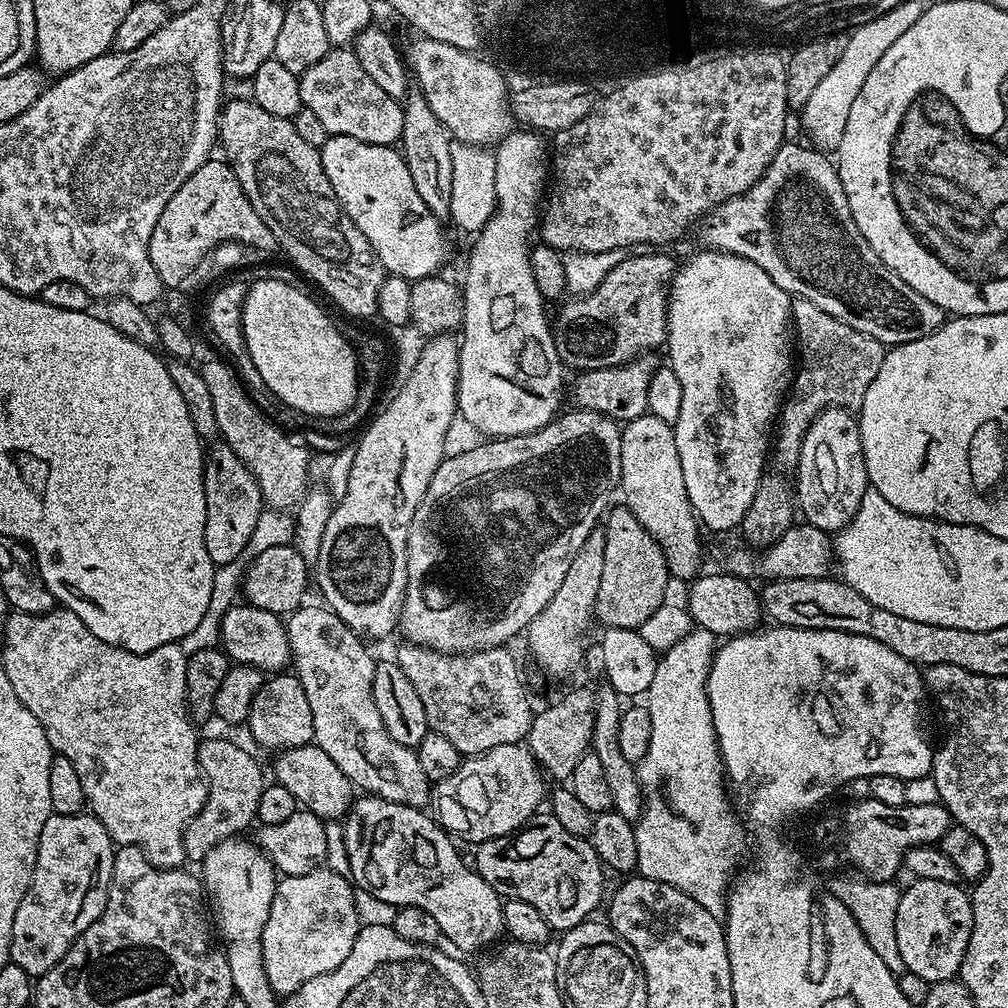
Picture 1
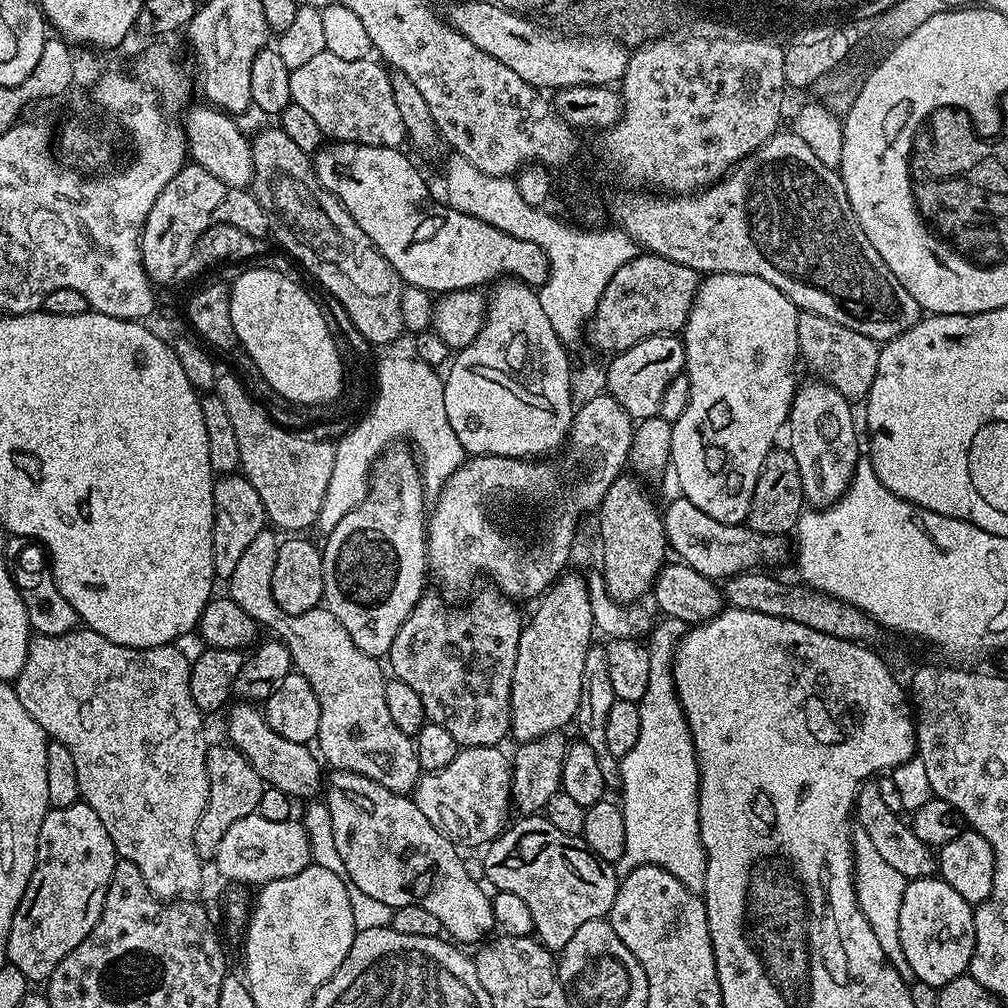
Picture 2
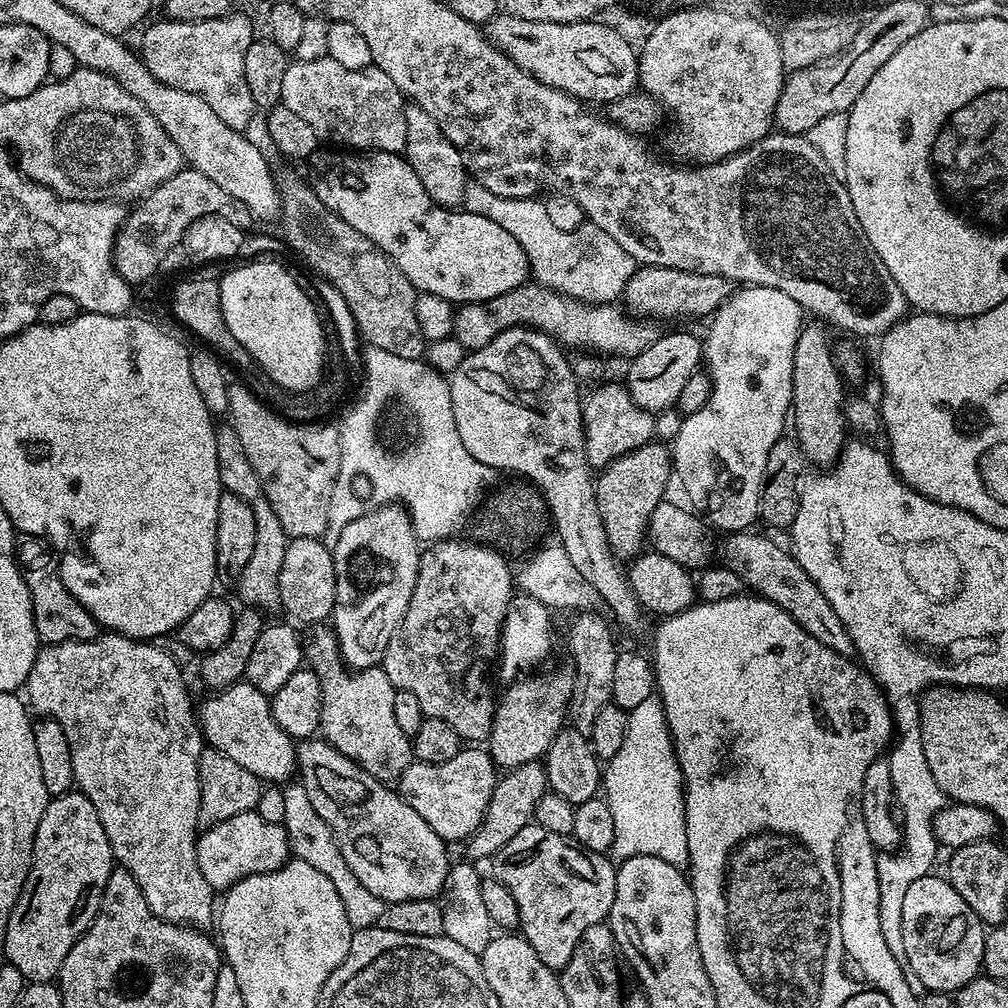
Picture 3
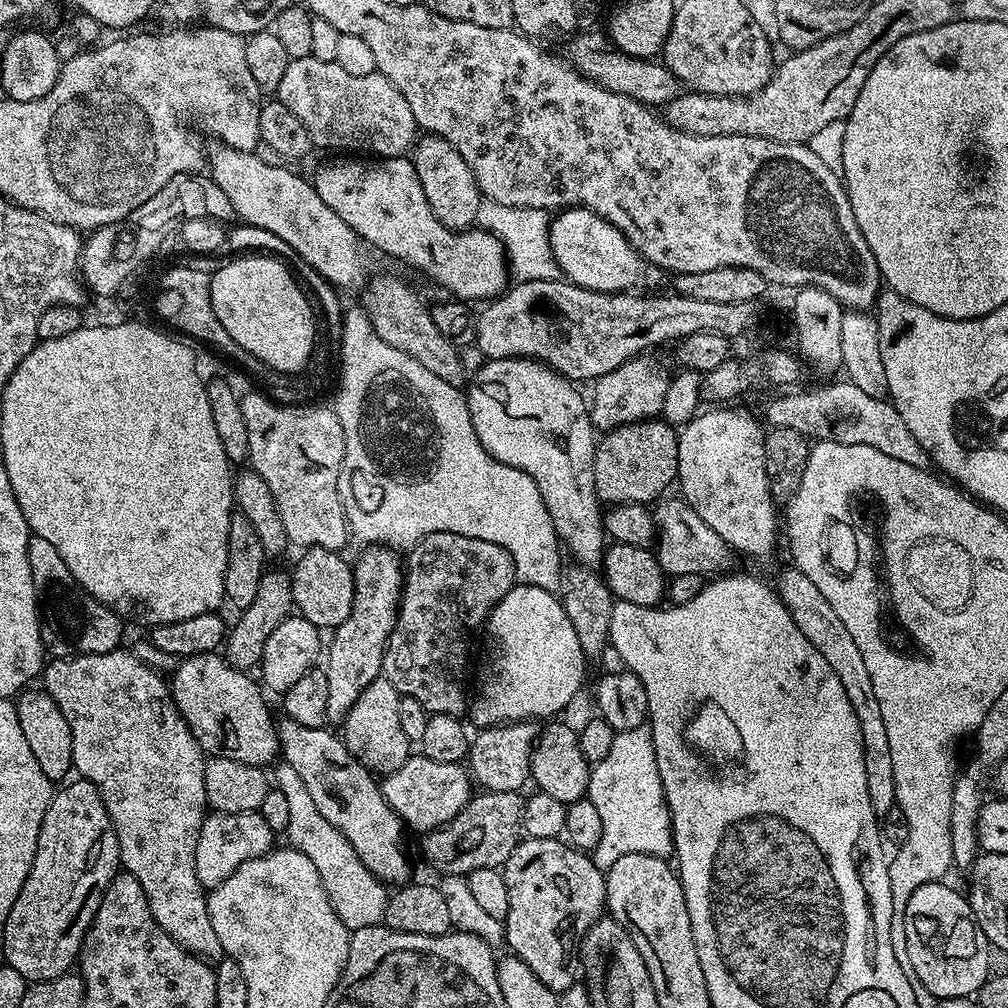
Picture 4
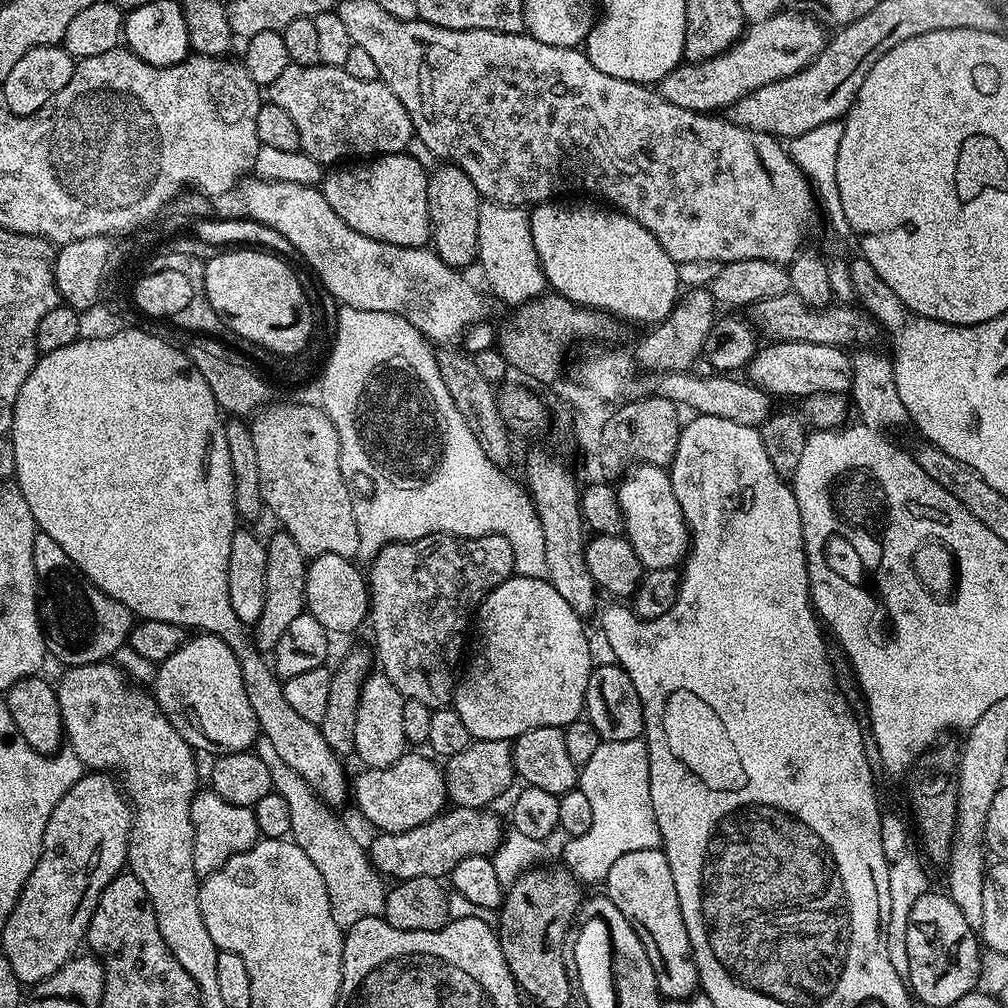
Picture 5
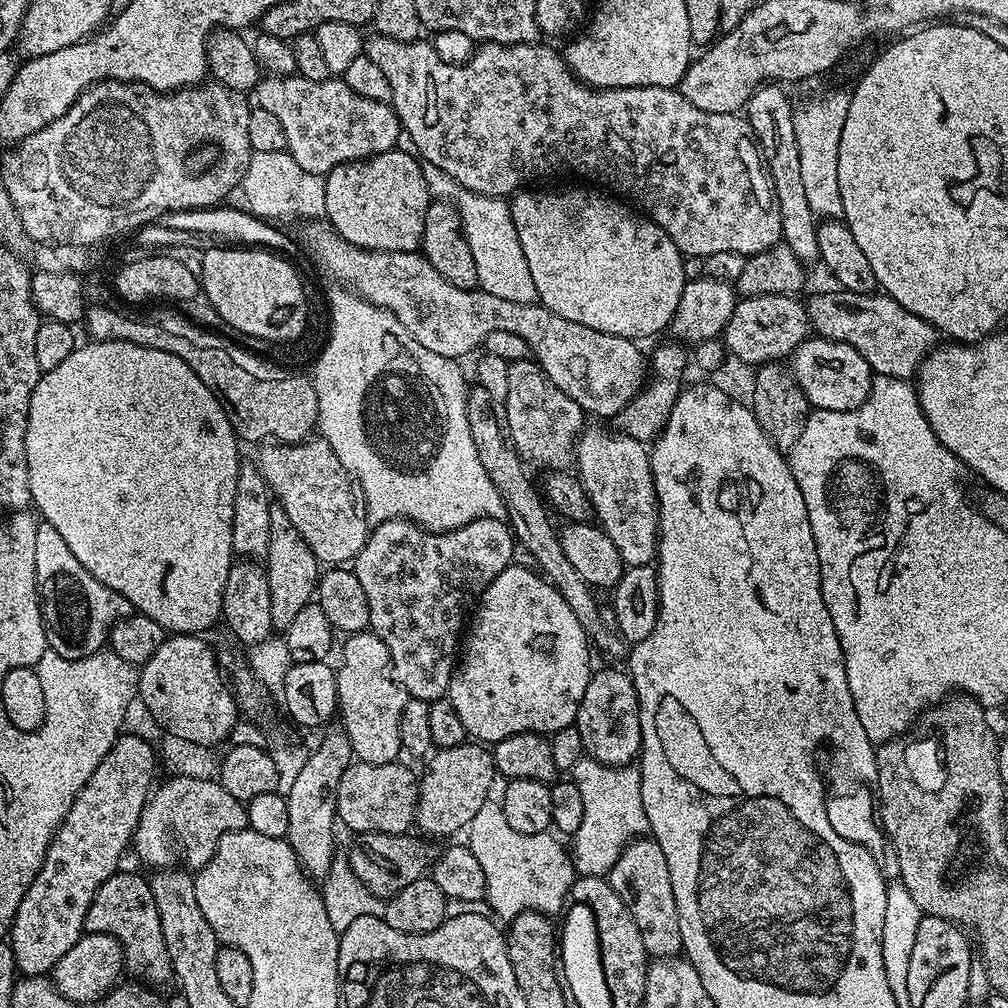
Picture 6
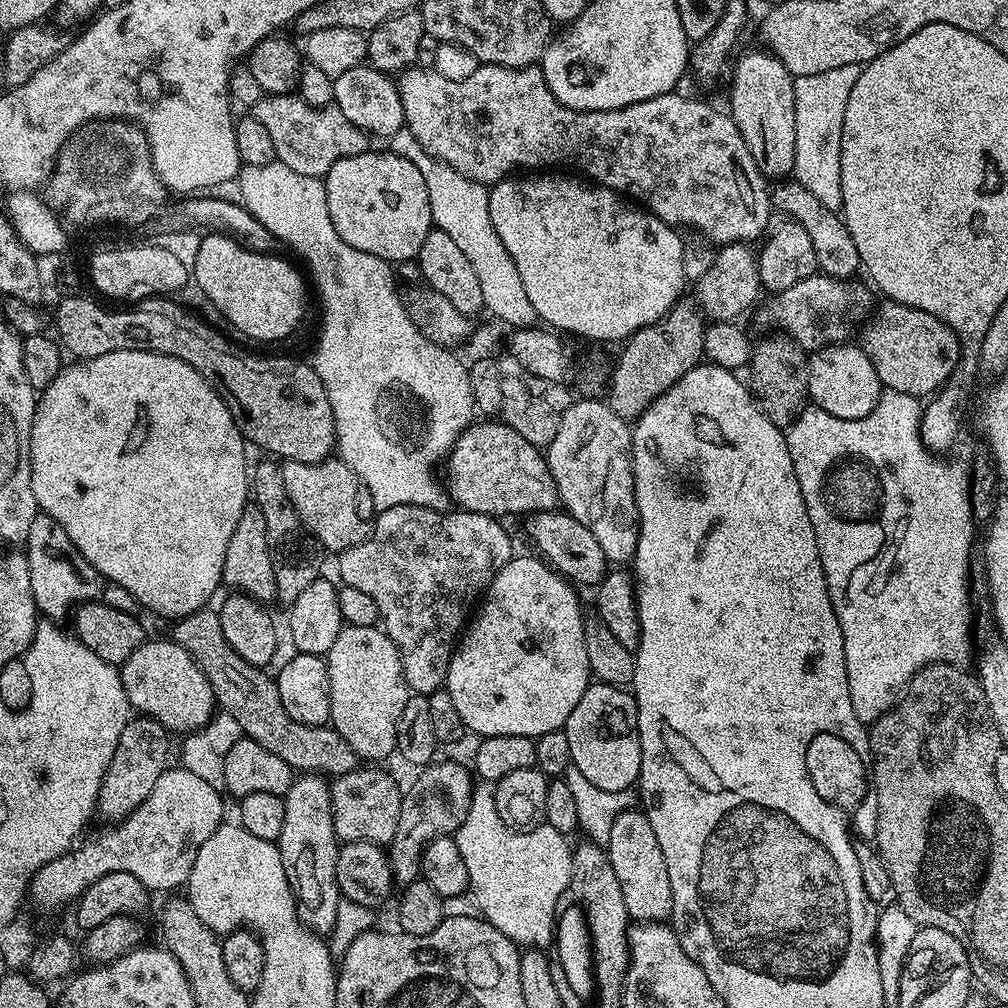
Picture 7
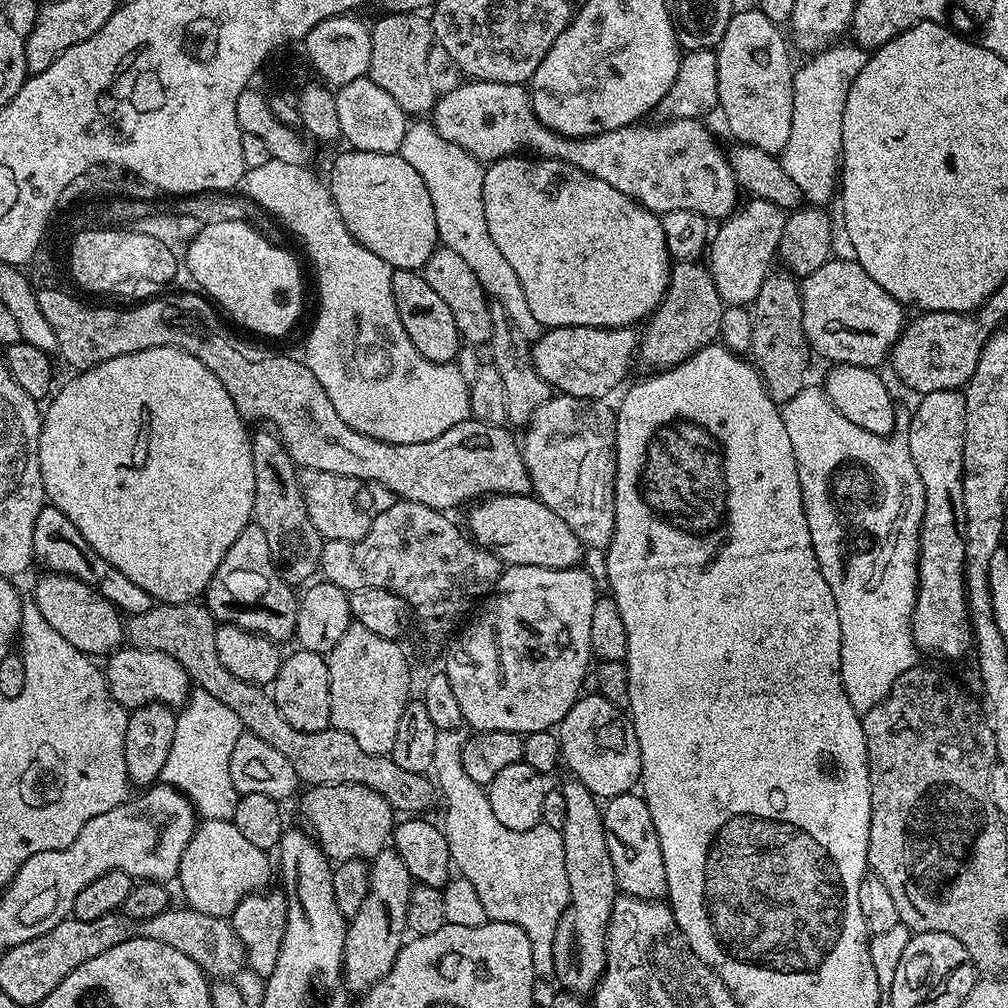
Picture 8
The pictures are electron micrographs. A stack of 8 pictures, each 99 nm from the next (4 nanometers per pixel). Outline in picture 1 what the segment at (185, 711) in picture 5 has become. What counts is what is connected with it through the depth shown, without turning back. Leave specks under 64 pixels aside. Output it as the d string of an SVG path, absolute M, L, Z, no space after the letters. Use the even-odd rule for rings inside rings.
M313 742L283 749L277 756L280 757L276 760L275 783L286 786L301 809L312 812L325 822L348 815L348 809L354 803L354 785L348 781L346 774L342 774L342 770L338 770L338 766L334 766L334 762L330 762L326 750Z

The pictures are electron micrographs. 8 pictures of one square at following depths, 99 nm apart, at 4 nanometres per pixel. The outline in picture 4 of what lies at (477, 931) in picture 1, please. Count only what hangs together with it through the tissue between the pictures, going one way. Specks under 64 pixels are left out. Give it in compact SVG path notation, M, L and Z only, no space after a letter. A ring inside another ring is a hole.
M287 718L281 719L276 725L280 739L279 755L283 763L294 766L294 771L302 777L322 818L346 834L346 842L354 846L354 851L358 858L362 858L366 870L383 880L385 885L403 885L412 872L412 864L404 853L406 825L386 802L377 777L353 758L337 733L335 736L328 731L332 730L327 727L302 726Z

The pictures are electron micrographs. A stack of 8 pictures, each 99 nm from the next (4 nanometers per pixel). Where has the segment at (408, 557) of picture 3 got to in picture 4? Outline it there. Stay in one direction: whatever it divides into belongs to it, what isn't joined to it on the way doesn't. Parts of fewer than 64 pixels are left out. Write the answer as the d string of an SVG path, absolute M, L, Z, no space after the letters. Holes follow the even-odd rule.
M368 546L363 551L364 553L352 564L354 606L346 622L342 622L342 626L338 626L331 633L332 641L329 644L327 641L326 659L322 664L327 683L326 718L328 724L332 726L344 721L350 706L354 706L354 702L362 698L362 690L366 690L366 686L370 686L370 682L374 682L381 675L384 666L384 651L396 625L396 611L400 609L400 595L404 589L404 565L401 557L396 557L399 556L397 549L387 546Z

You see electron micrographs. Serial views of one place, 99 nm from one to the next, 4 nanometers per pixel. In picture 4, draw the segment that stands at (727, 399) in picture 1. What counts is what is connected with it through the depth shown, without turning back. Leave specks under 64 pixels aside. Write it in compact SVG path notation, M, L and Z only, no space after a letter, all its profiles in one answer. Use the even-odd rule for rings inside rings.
M716 406L713 412L701 411L699 414L683 425L682 431L679 433L680 441L678 442L678 489L679 495L684 499L693 510L698 514L698 518L702 518L702 522L706 522L706 526L710 526L714 530L714 534L718 534L726 543L733 553L740 554L745 552L748 556L768 556L776 548L776 527L779 529L782 524L781 517L778 515L777 501L772 499L772 491L770 490L770 482L766 478L766 462L764 461L764 438L765 429L762 427L761 421L756 420L752 416L747 416L744 412L735 412L732 406Z

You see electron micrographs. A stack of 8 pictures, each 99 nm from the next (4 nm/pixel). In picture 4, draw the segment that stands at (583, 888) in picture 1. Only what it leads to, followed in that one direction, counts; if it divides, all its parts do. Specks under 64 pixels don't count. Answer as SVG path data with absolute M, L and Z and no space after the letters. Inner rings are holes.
M533 836L521 839L520 843L516 845L516 849L510 854L510 858L506 858L506 862L502 866L502 871L504 874L504 881L506 882L506 890L510 894L510 910L506 914L506 918L503 921L503 928L504 928L504 938L509 948L511 955L517 956L519 960L524 962L526 966L530 966L530 970L534 970L534 974L538 974L538 979L542 982L542 986L546 986L550 991L555 992L557 994L564 992L568 989L568 987L574 983L577 983L578 980L578 960L576 964L576 952L578 956L578 949L581 947L582 941L584 939L584 935L587 934L590 929L592 929L593 924L596 923L597 920L601 919L602 913L605 911L606 908L606 876L605 873L601 870L599 866L593 862L591 855L586 852L581 852L579 848L572 847L571 844L565 842L563 839L560 838L534 838Z

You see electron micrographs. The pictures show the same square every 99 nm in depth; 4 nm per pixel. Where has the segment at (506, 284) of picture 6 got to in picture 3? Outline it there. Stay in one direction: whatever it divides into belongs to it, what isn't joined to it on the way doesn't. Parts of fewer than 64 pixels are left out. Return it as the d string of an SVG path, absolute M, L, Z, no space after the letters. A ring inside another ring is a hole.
M469 182L464 187L463 211L482 214L490 222L498 222L502 230L514 234L518 246L526 250L528 267L535 283L561 292L586 304L610 304L623 293L626 282L637 270L636 260L606 234L606 230L591 222L584 222L581 228L567 232L556 225L540 198L508 198L494 194L486 186Z

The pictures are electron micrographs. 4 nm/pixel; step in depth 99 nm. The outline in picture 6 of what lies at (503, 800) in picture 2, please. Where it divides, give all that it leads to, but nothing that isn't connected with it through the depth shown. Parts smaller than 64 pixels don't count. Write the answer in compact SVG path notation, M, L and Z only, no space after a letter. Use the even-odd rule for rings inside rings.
M353 762L338 782L336 815L352 834L381 832L382 834L405 835L416 819L416 803L420 797L417 773L412 773L401 762L390 764L362 764Z

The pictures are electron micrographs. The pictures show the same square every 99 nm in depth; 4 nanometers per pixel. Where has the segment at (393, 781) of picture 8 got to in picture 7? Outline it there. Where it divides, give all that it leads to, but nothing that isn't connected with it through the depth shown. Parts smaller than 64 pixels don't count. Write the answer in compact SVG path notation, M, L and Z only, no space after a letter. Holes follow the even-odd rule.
M205 606L199 608L194 614L179 617L173 623L176 625L173 626L170 636L178 646L182 646L192 655L202 674L206 674L214 690L219 711L230 714L230 718L238 722L238 726L241 727L247 739L258 742L258 746L266 746L270 754L278 754L278 758L282 758L282 762L289 764L297 773L335 778L355 771L358 767L358 757L350 746L350 742L346 742L346 738L342 738L342 734L338 734L331 726L306 726L302 722L294 722L294 718L286 714L286 706L282 706L282 698L278 698L278 686L275 679L271 675L267 676L264 668L256 668L250 662L246 662L246 658L238 658L238 654L234 654L230 642L226 642L226 634L222 634L219 611L212 609L211 612L210 609L211 607Z

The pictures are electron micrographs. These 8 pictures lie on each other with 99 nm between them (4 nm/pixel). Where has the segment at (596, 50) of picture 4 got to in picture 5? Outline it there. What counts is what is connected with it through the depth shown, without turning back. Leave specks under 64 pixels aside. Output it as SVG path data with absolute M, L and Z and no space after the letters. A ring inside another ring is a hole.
M781 10L776 15L766 18L765 21L749 23L744 29L743 36L725 50L721 56L715 56L709 60L698 60L695 62L681 62L670 74L661 78L658 91L666 102L674 102L674 106L682 106L682 110L694 110L695 112L706 112L709 114L719 113L732 107L738 98L766 86L770 82L778 82L790 74L798 74L798 70L805 68L824 49L826 43L825 25L819 20L812 19L799 12Z

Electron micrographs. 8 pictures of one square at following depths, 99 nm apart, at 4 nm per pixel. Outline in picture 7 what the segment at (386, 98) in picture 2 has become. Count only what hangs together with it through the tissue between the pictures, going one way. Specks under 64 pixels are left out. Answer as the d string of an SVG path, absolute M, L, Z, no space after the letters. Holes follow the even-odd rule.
M298 94L265 95L250 108L250 115L258 118L274 141L277 161L298 174L325 177L330 166L347 156L357 156L369 151L370 136L342 114L335 106L315 108Z

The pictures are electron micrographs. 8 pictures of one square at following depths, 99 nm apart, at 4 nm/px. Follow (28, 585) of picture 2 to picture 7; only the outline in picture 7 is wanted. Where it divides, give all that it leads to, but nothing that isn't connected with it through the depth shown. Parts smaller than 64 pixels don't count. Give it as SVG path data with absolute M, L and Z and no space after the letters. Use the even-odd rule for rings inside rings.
M37 514L34 522L30 522L26 555L30 566L30 590L34 594L36 610L41 617L64 622L64 619L67 616L69 619L70 613L80 605L99 601L101 597L103 603L114 606L114 610L133 614L141 611L140 604L134 598L134 594L130 594L130 590L117 584L106 583L100 572L94 570L94 566L90 566L86 558L82 558L78 546L70 542L70 534L66 534L66 530L62 530L62 526L54 522L54 518Z

